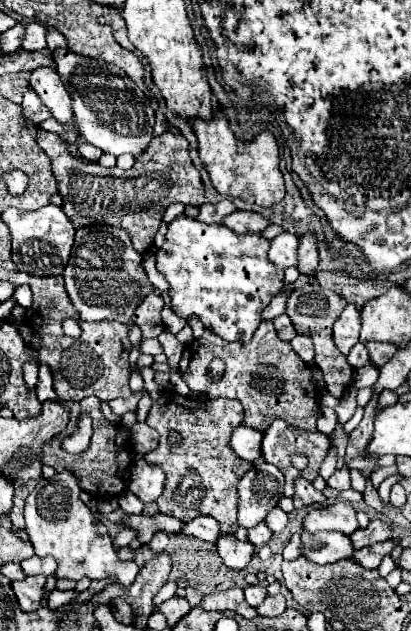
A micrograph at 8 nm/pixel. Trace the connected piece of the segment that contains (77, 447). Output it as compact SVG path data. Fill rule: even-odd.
M82 415L80 421L78 421L78 429L62 441L62 447L68 453L80 453L88 447L90 437L92 437L92 421L90 421L90 417Z

